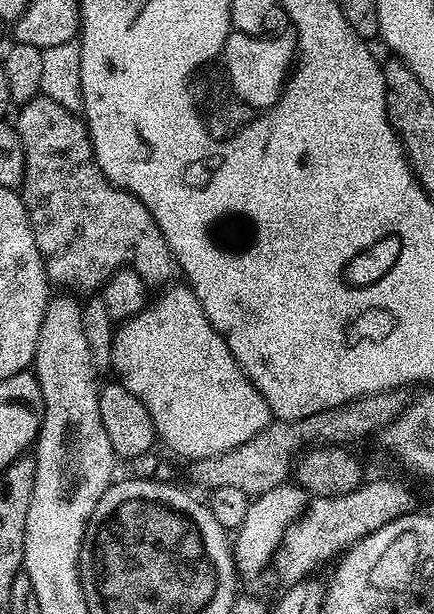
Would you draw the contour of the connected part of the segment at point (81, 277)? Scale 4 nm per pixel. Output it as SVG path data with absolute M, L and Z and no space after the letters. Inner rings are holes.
M39 93L36 98L27 103L21 104L17 108L18 123L16 122L16 130L22 148L26 154L26 168L24 169L24 177L20 194L22 196L22 204L26 206L26 212L30 218L30 228L34 234L36 245L42 254L42 264L46 266L46 277L50 280L55 288L65 289L70 293L79 293L78 291L88 291L86 293L94 293L101 288L102 284L114 274L115 271L122 267L131 267L136 273L140 273L140 277L146 284L154 289L162 289L167 285L175 282L174 275L179 274L178 262L172 253L172 249L168 245L168 241L164 237L164 233L160 229L160 225L152 217L150 210L145 207L142 202L135 197L131 191L125 191L119 187L113 187L104 177L104 173L99 169L98 164L94 162L94 147L90 144L90 134L86 128L85 122L75 112L64 109L64 105L56 105L56 101L52 101L47 95Z

